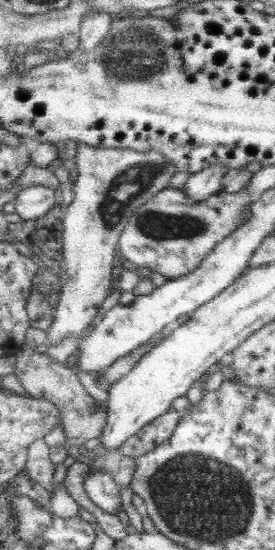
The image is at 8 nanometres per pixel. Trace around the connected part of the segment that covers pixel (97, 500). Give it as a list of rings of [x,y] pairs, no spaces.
[[[102,470],[86,475],[84,489],[87,496],[103,511],[116,514],[120,510],[122,506],[121,486],[110,473]]]

